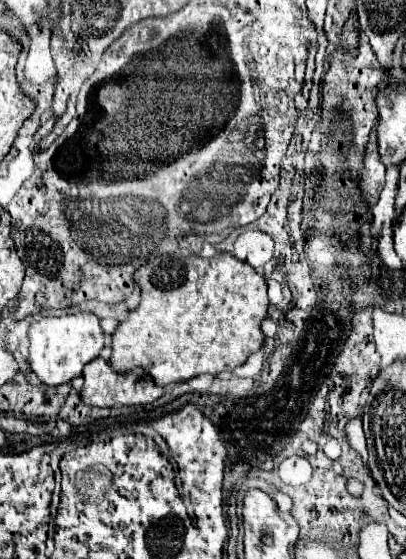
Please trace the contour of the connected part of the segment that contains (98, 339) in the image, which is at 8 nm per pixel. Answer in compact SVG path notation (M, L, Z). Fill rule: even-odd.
M76 313L62 317L46 317L30 325L30 369L44 385L62 385L82 375L86 363L96 359L104 347L104 331L94 313Z

